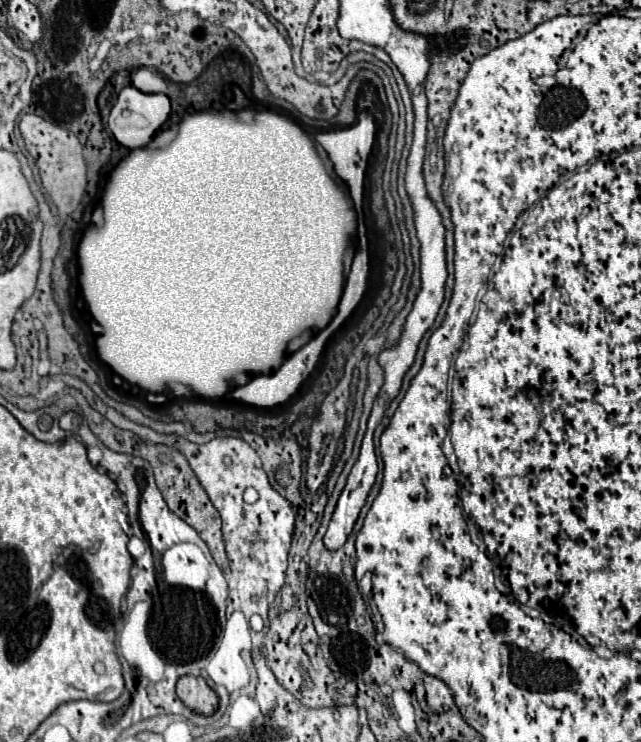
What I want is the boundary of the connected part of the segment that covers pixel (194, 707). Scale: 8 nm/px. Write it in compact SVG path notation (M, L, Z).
M182 676L178 680L178 698L196 714L210 716L218 708L218 696L216 692L206 684L204 678L196 676Z

